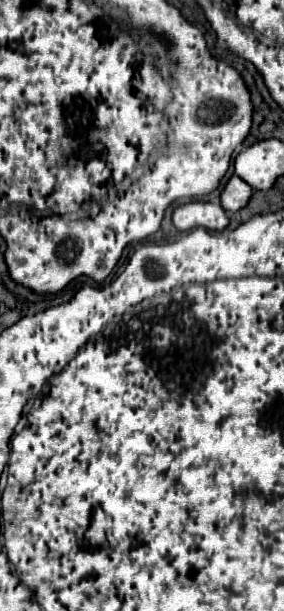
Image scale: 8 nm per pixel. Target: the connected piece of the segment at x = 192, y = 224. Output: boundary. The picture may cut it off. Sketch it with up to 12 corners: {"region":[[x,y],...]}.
{"region":[[218,203],[178,207],[172,221],[180,231],[204,227],[224,231],[230,225]]}

